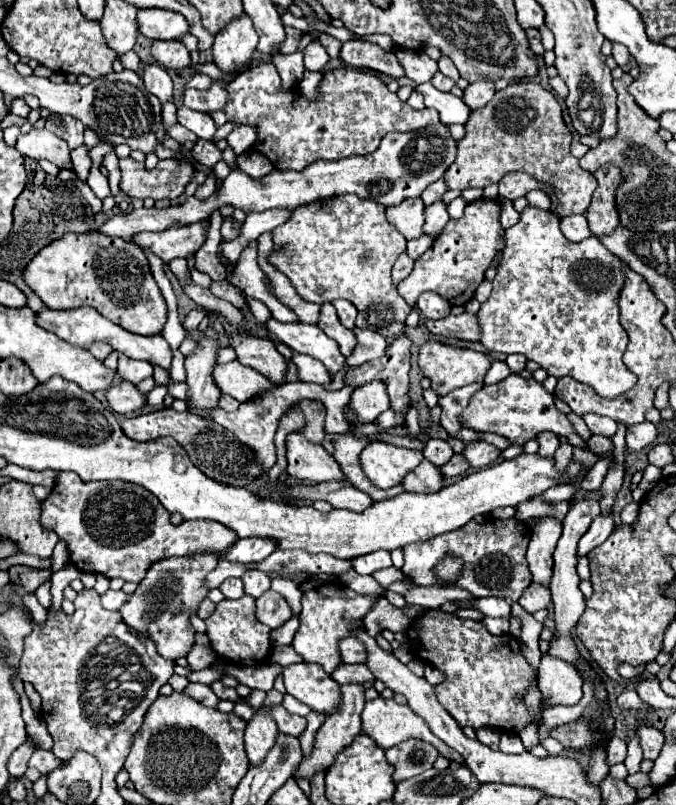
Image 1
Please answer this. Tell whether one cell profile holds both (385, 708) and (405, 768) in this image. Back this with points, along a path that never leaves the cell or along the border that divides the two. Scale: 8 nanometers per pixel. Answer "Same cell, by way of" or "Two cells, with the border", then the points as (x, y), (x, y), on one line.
Two cells, with the border (385, 750), (395, 747), (398, 743), (416, 738), (432, 743), (438, 749), (440, 756)

